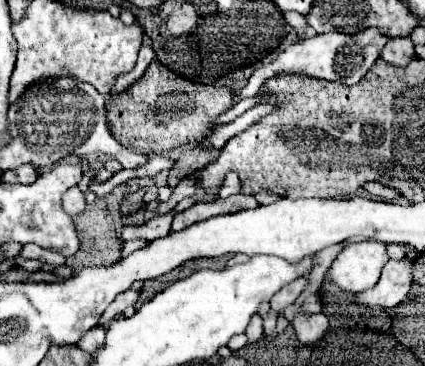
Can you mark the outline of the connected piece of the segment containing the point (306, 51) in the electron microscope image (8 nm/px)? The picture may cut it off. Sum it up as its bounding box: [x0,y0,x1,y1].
[236,28,390,100]

